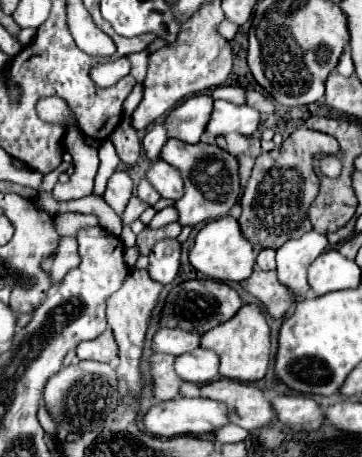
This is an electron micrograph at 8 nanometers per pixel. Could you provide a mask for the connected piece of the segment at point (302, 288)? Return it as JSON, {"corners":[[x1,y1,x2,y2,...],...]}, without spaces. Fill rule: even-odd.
{"corners":[[316,230,306,232,302,238,290,240,276,252,278,262,278,280,286,284,296,296,306,296,310,290,306,268,330,246,328,238,324,234,318,234]]}

